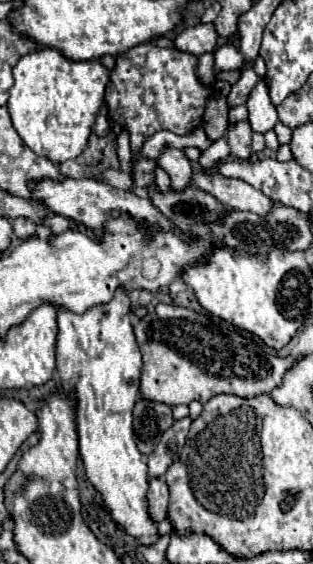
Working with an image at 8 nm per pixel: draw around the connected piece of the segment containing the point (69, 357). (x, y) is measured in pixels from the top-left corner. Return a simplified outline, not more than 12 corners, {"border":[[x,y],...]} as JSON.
{"border":[[118,290],[58,308],[58,374],[112,520],[158,542],[132,438],[142,356]]}

